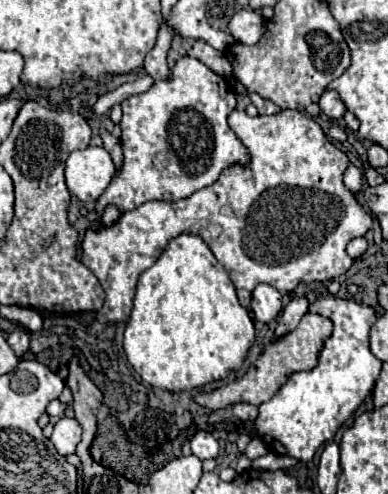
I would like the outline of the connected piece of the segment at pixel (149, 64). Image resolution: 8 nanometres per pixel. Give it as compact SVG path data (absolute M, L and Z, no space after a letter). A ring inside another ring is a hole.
M161 26L159 28L159 38L155 48L148 52L145 56L143 67L148 75L155 79L155 82L147 92L137 94L133 98L127 98L121 106L123 106L123 120L121 120L121 146L123 146L123 168L121 172L113 178L113 182L109 184L109 188L103 192L103 196L97 200L95 212L103 214L107 204L117 206L121 212L127 210L135 210L137 206L149 202L149 200L181 200L191 196L193 192L213 184L221 170L239 162L239 164L247 164L249 154L247 148L239 142L239 138L233 134L233 130L227 124L227 116L229 112L235 108L235 94L233 90L227 86L225 78L221 78L219 74L215 74L213 70L209 70L203 62L199 62L197 58L191 56L183 56L175 62L173 68L168 68L166 62L167 50L171 46L175 32L171 26ZM159 150L167 150L171 152L171 162L167 168L157 170L153 166L153 158Z

